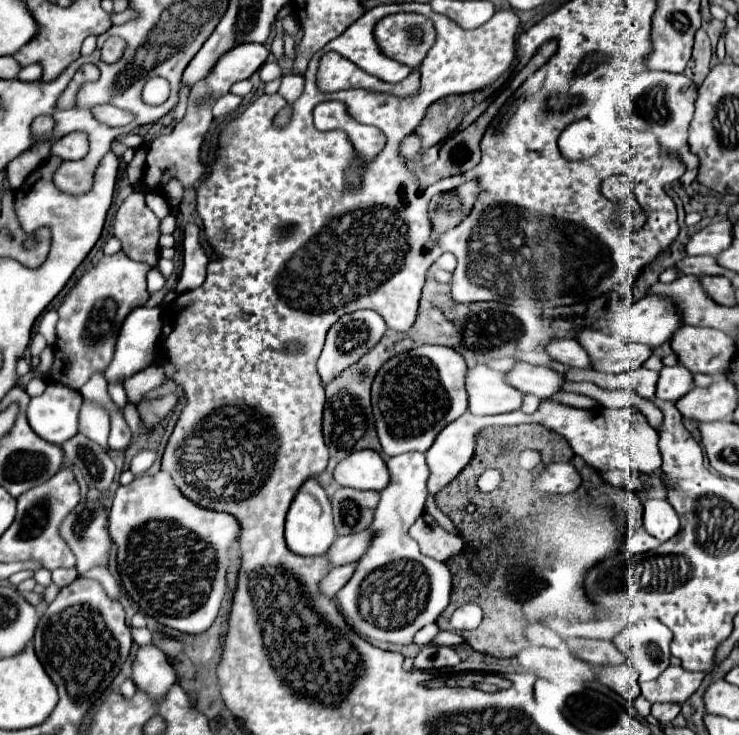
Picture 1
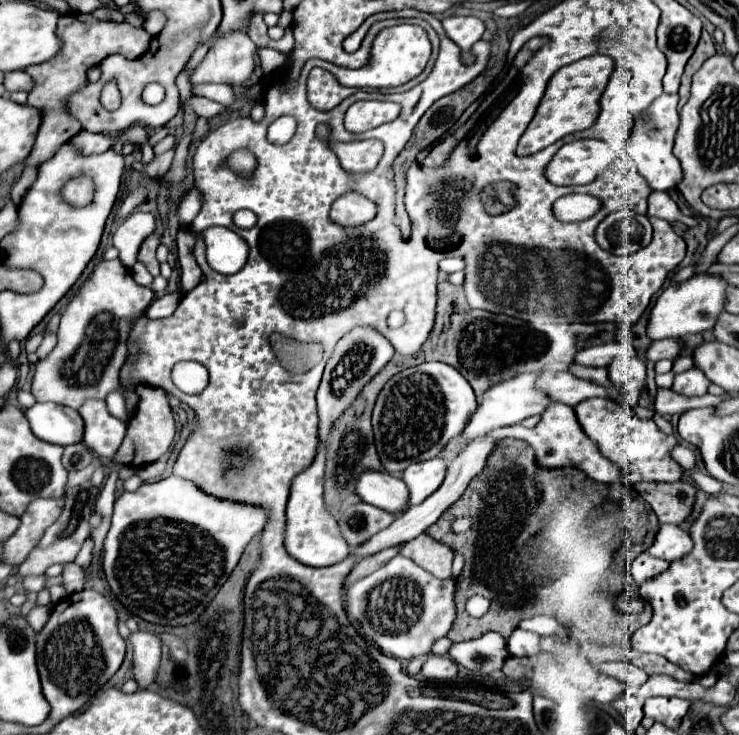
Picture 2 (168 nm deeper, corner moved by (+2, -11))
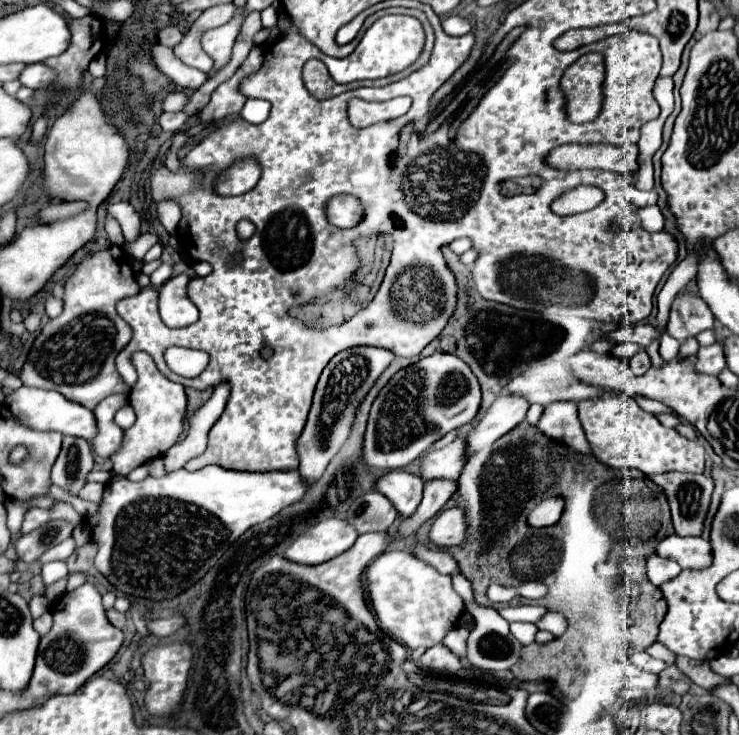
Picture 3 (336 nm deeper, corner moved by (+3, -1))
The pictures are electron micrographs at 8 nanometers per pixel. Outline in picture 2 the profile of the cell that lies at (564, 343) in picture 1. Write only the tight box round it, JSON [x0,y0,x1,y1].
[575,343,621,367]

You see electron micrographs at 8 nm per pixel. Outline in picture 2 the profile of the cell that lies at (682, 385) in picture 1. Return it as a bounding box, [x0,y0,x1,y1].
[673,367,709,395]

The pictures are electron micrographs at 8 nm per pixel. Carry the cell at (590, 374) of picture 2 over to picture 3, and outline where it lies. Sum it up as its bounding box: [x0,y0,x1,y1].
[610,343,644,359]

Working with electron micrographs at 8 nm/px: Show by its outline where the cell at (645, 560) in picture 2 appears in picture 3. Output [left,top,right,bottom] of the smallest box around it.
[646,553,680,585]

